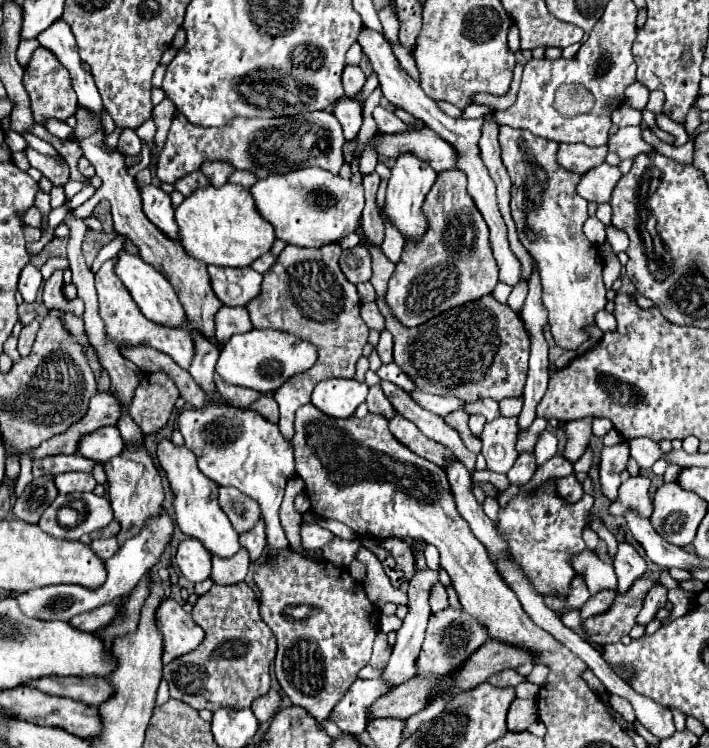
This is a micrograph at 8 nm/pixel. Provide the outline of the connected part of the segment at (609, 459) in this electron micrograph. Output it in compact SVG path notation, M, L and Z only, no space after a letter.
M626 442L602 450L602 462L600 462L600 486L602 492L616 500L616 492L620 486L620 472L626 468L630 460L630 446Z

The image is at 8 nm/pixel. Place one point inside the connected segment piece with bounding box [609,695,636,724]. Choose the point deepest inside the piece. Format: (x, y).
(620, 705)

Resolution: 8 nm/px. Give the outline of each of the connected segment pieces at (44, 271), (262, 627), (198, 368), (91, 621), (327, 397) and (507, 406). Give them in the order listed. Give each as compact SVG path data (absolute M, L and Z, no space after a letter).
M54 257L47 260L41 267L40 271L43 277L43 281L48 280L52 275L54 270L62 269L65 270L69 267L69 262L67 258Z
M238 582L232 586L220 586L214 584L204 596L198 598L198 602L192 608L192 616L196 624L200 624L206 632L200 646L170 664L164 666L164 680L170 680L170 696L182 702L188 702L196 710L244 710L250 708L252 700L266 694L270 690L270 662L276 654L276 638L272 630L268 630L266 622L260 618L258 612L258 600L254 596L254 590L246 582Z
M186 318L182 326L194 340L194 358L190 364L190 374L198 382L198 386L210 396L210 402L202 408L184 410L178 416L178 430L184 436L184 444L198 458L198 468L220 486L234 486L242 494L248 494L260 504L264 522L266 522L266 560L274 566L276 556L288 548L286 532L280 524L280 502L284 498L284 490L288 480L296 474L294 446L292 440L286 440L280 432L278 424L266 420L262 414L254 410L244 410L238 406L230 406L218 394L214 384L214 364L220 354L218 346L212 344L212 338L204 336L194 324Z
M102 606L100 610L92 610L88 614L80 614L70 620L70 626L82 632L94 632L98 628L104 628L112 618L116 616L116 606Z
M346 378L322 380L312 392L312 404L332 418L350 418L358 404L366 400L368 384Z
M506 398L501 400L498 404L501 416L518 416L523 406L523 398Z

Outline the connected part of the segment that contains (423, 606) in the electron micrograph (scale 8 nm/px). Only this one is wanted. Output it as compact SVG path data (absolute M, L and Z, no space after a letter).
M422 568L414 574L414 578L408 584L408 614L402 622L402 628L398 630L398 640L394 644L394 652L390 656L390 662L382 674L384 680L392 682L392 684L402 684L408 678L412 678L416 674L414 662L416 662L416 654L420 652L420 646L424 642L424 632L426 632L426 622L430 616L430 590L440 582L438 570L432 568Z

